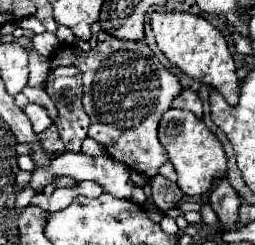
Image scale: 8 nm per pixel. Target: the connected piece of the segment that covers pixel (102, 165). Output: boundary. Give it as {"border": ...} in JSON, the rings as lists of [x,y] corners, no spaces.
{"border":[[[85,153],[57,155],[53,157],[49,171],[33,171],[33,179],[29,181],[29,185],[35,191],[41,191],[45,185],[49,185],[49,175],[69,175],[77,181],[89,179],[99,183],[105,193],[125,199],[129,199],[133,191],[133,187],[129,185],[129,167],[117,163],[117,159],[109,155],[99,157],[89,157]]]}

